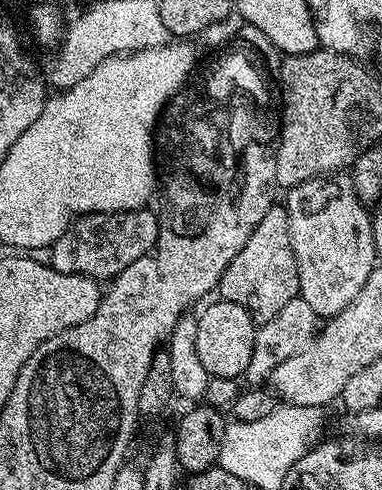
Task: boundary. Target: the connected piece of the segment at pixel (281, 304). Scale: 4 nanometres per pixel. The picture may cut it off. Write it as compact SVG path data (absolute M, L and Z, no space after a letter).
M286 206L271 207L258 216L245 249L229 261L229 269L221 277L217 295L224 303L241 305L250 313L256 324L269 321L289 305L299 294L297 257L293 257L293 245L289 241L289 217Z

